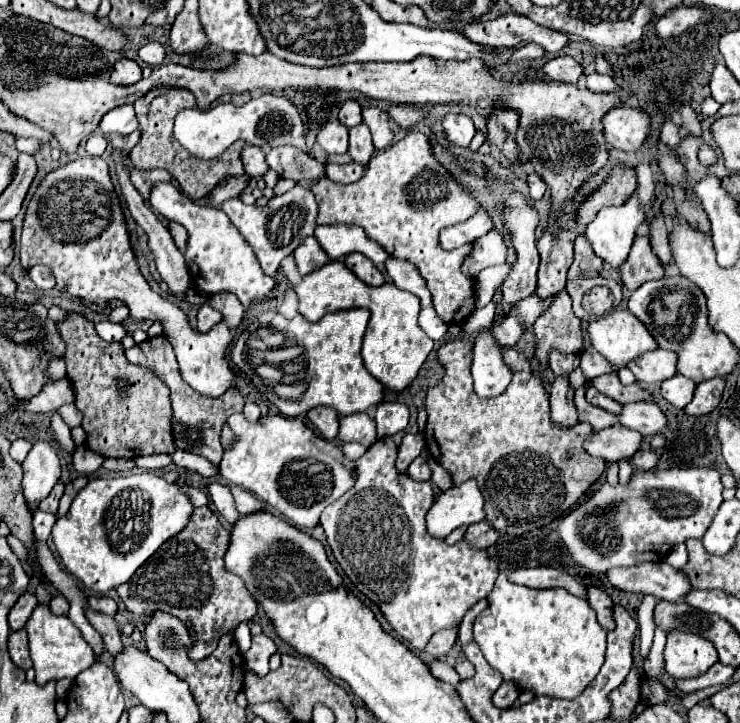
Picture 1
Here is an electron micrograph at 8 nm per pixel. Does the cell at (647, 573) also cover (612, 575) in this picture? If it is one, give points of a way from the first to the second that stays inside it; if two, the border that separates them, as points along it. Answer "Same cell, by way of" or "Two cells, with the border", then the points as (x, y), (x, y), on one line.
Same cell, by way of (629, 574)

